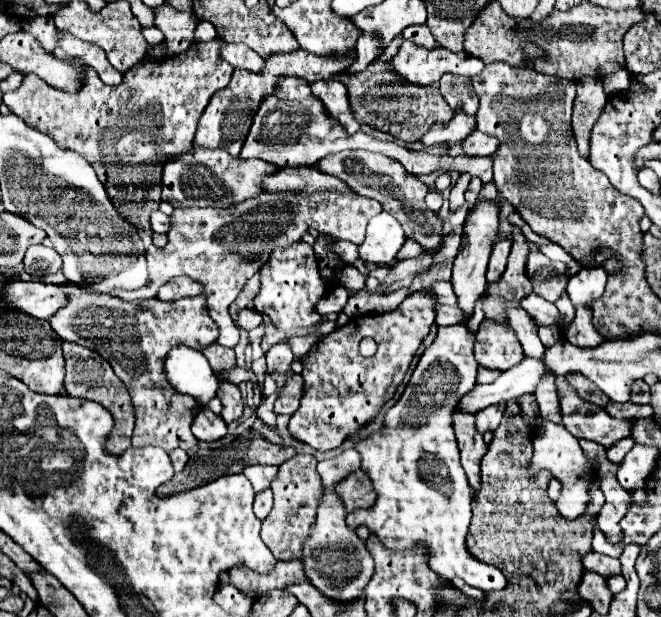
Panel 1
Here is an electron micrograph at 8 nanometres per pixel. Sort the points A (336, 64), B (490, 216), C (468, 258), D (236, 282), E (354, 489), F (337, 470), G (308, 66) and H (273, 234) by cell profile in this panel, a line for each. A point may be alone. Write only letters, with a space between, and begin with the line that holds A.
A G
B C
D H
E
F

